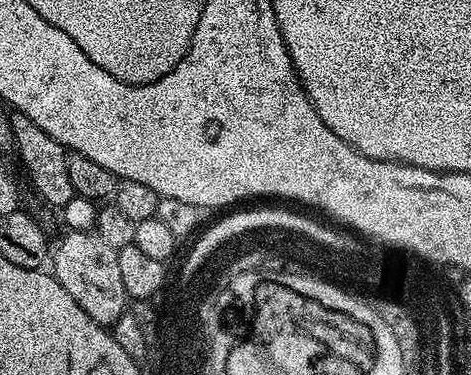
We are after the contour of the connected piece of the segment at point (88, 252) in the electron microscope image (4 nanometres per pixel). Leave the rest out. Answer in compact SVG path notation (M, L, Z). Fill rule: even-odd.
M67 231L65 237L53 247L50 256L52 274L57 278L76 304L84 306L84 300L112 300L118 290L118 300L123 310L127 309L128 297L121 281L121 269L118 251L100 239L96 232ZM53 266L53 267L52 267ZM108 288L114 290L108 294ZM106 290L106 292L104 292Z

